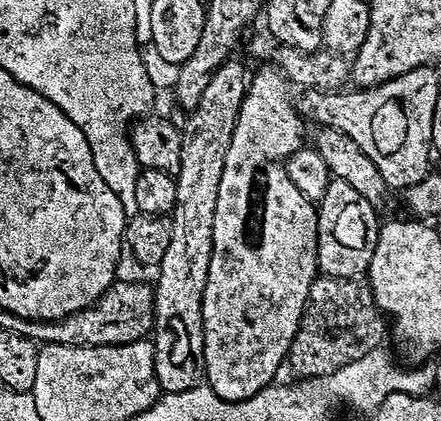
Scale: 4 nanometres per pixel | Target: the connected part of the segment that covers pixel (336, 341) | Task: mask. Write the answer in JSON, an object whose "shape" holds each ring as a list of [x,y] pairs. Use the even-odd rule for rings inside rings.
{"shape":[[[317,275],[310,286],[308,301],[300,319],[298,330],[294,334],[294,342],[288,351],[287,367],[292,367],[297,377],[311,378],[328,376],[334,370],[346,366],[350,361],[362,358],[362,354],[370,354],[381,347],[386,340],[386,317],[374,302],[372,291],[367,279],[334,278],[333,276]]]}

